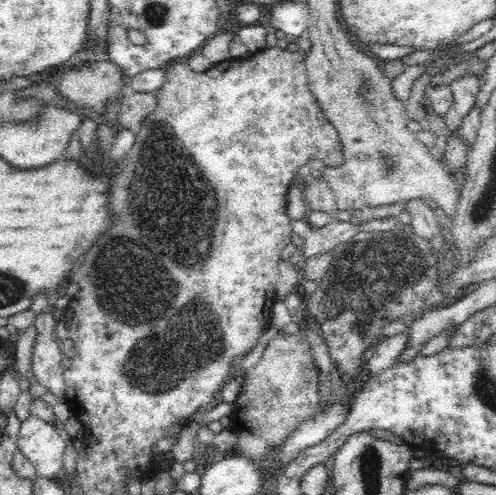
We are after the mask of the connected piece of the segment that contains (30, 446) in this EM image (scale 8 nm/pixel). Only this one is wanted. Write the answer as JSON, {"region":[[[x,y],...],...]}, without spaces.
{"region":[[[31,415],[21,423],[17,448],[32,462],[37,476],[57,479],[66,444],[54,425]]]}

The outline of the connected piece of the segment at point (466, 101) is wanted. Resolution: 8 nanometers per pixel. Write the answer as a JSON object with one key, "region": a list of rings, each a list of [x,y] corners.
{"region":[[[468,74],[451,82],[453,92],[453,105],[441,118],[452,133],[457,132],[462,119],[475,105],[477,92],[480,90],[480,79],[478,75]]]}

